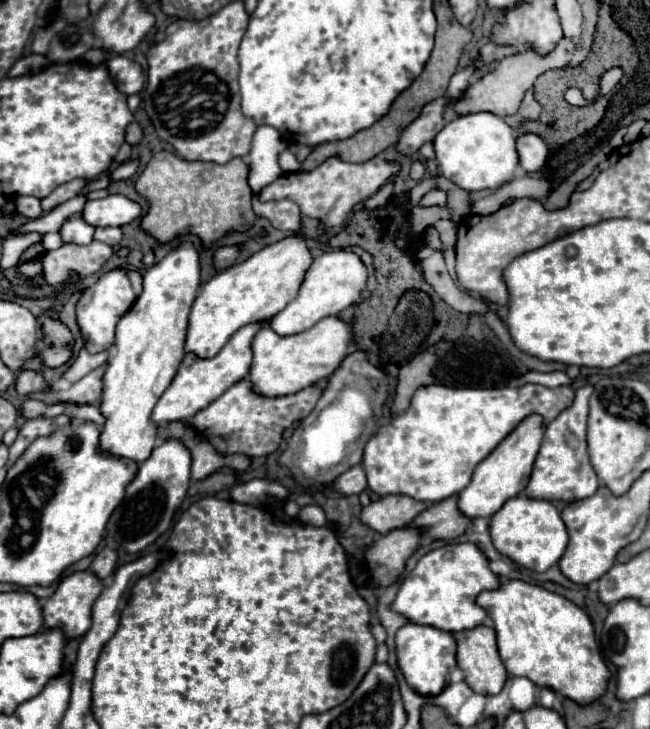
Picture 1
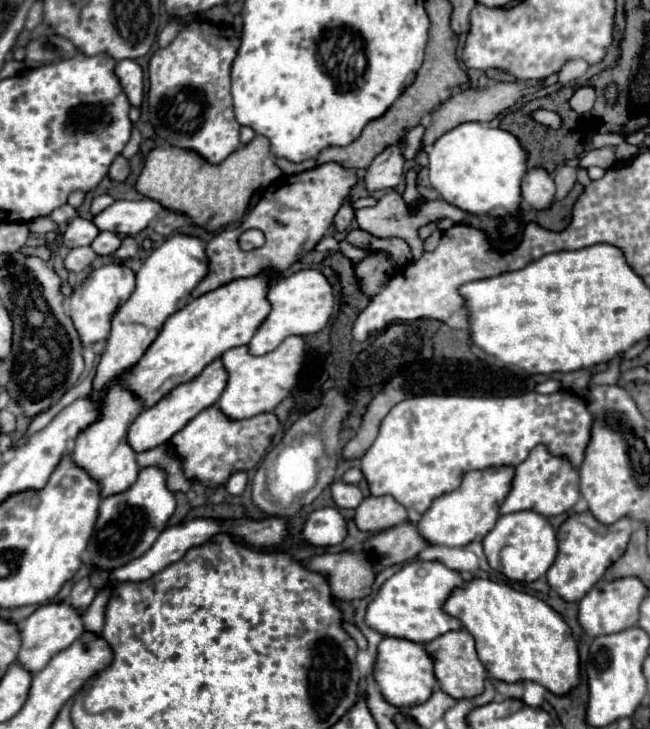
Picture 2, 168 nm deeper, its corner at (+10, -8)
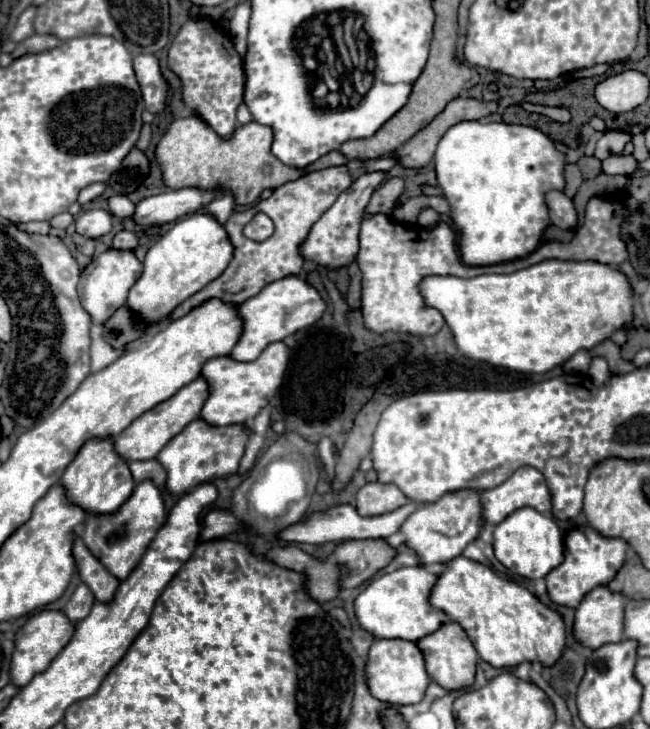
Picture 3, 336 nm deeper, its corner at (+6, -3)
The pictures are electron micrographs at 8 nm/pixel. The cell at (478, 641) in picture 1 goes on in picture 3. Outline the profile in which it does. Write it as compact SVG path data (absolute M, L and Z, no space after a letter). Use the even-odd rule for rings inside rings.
M447 621L439 631L435 631L431 635L419 639L417 645L421 647L421 651L425 655L427 673L429 673L429 677L435 683L439 683L441 687L445 687L447 691L459 691L459 689L467 689L467 687L473 685L479 655L477 655L473 643L469 641L467 633L463 631L463 627L459 623Z

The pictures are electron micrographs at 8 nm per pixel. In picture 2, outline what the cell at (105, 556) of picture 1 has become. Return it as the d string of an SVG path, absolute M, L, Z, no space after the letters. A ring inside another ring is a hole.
M83 578L79 580L73 590L71 590L71 596L69 596L69 604L77 610L77 612L85 612L89 608L89 604L93 602L97 590L91 586L89 578Z

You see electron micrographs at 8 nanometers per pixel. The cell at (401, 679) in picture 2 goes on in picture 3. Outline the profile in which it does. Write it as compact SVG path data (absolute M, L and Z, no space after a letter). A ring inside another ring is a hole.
M377 639L369 649L369 659L365 667L365 679L371 695L379 701L391 705L413 705L425 697L431 683L425 671L425 659L419 647L405 639Z

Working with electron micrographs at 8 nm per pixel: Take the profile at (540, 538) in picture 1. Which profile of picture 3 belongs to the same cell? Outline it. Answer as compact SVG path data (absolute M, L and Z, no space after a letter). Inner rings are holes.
M521 507L495 525L493 549L497 561L511 573L527 579L541 579L563 559L563 533L551 515L541 515L533 507Z

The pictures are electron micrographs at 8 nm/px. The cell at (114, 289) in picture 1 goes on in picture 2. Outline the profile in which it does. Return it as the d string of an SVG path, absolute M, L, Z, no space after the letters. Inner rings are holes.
M109 262L101 268L95 268L83 284L69 296L69 316L73 318L73 324L81 336L83 344L93 344L99 340L107 340L109 330L111 330L111 318L115 310L119 308L119 302L123 304L131 292L135 290L135 274L131 268Z

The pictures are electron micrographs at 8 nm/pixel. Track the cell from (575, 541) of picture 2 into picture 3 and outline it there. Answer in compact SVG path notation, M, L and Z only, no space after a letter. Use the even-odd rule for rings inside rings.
M591 525L575 527L565 537L565 559L561 565L557 565L549 575L545 577L547 591L553 603L577 607L581 599L597 585L607 585L609 579L617 573L617 569L623 565L629 551L629 543L621 537L603 537L597 533Z

